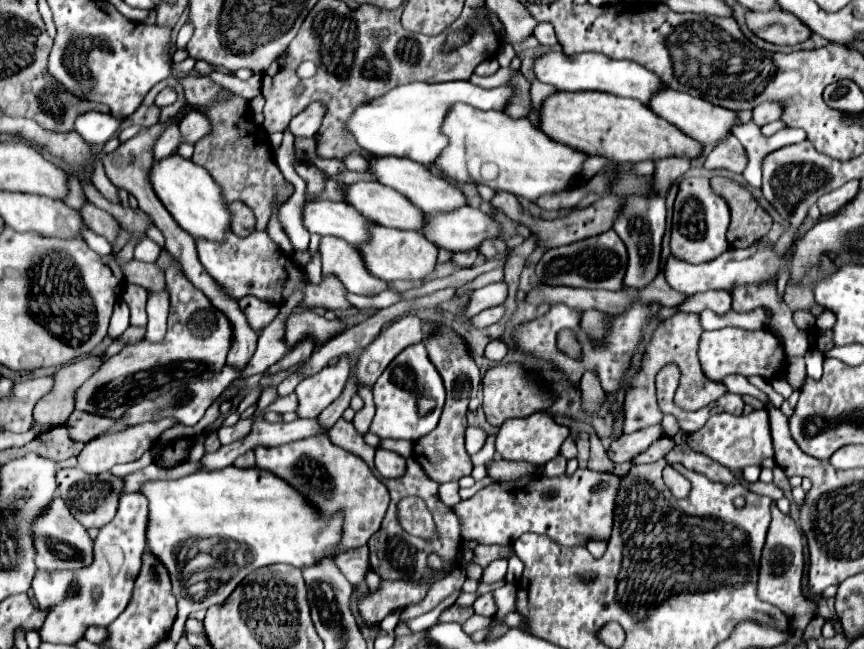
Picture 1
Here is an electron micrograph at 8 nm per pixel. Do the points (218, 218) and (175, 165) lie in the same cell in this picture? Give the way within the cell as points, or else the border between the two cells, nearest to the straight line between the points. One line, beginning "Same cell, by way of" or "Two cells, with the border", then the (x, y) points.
Same cell, by way of (183, 194)

